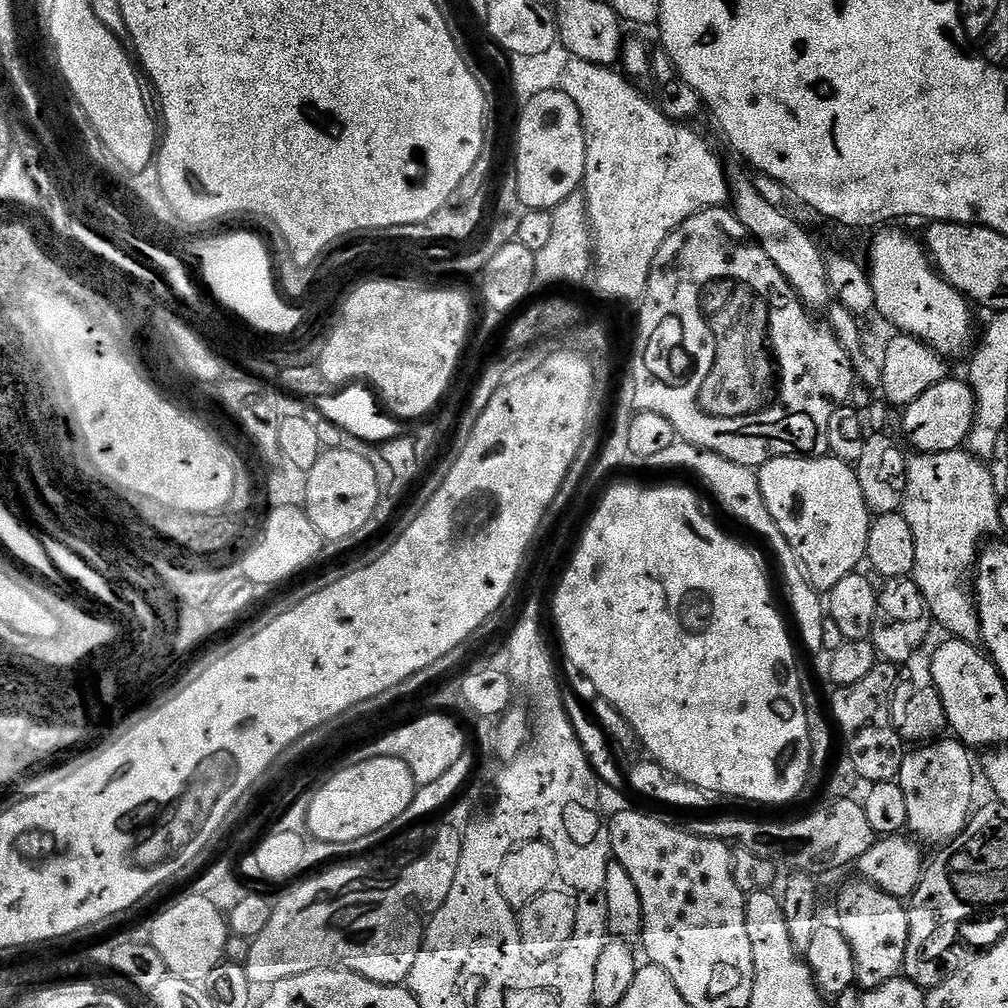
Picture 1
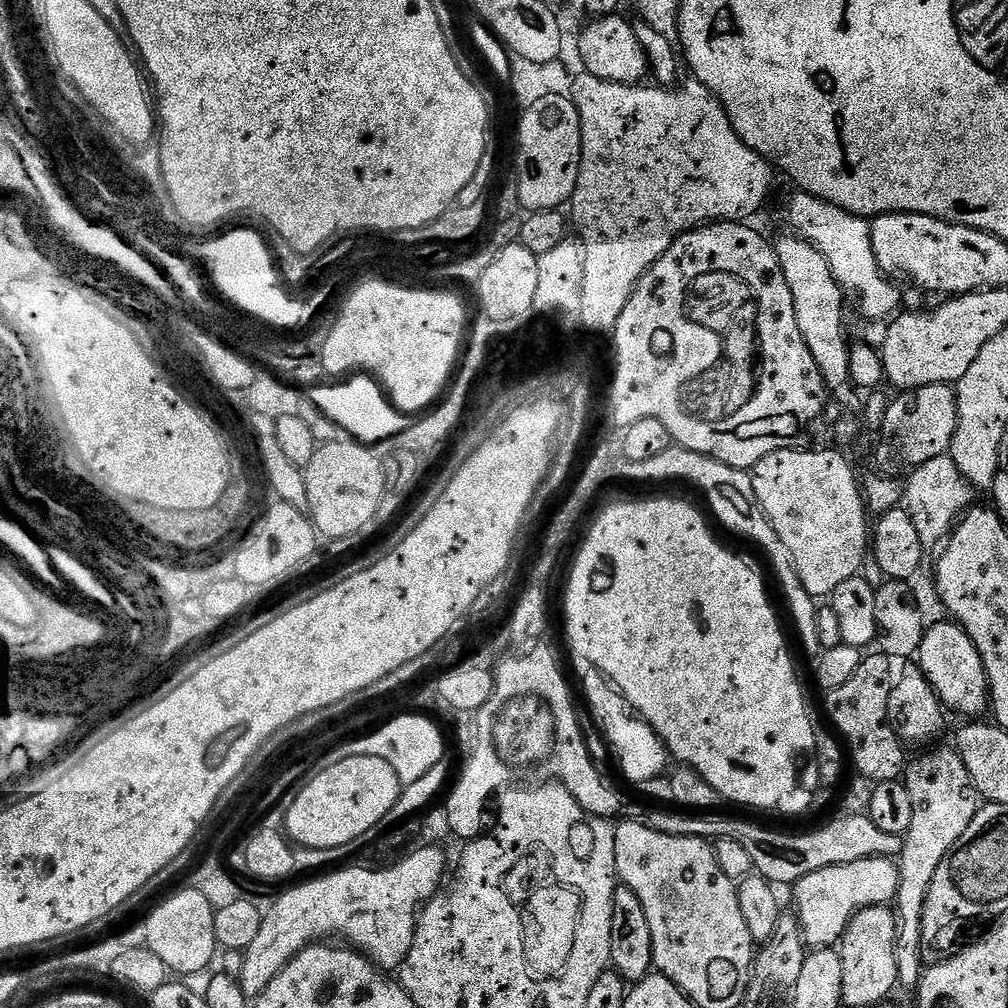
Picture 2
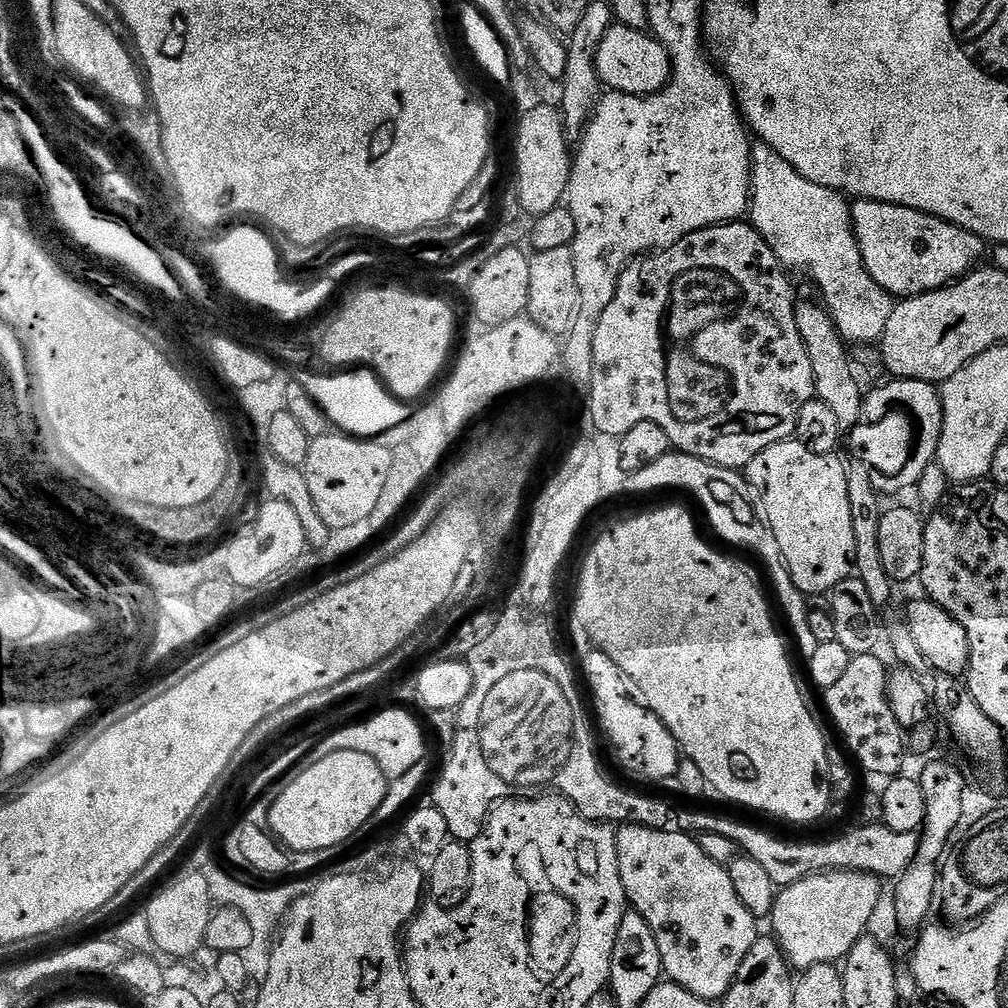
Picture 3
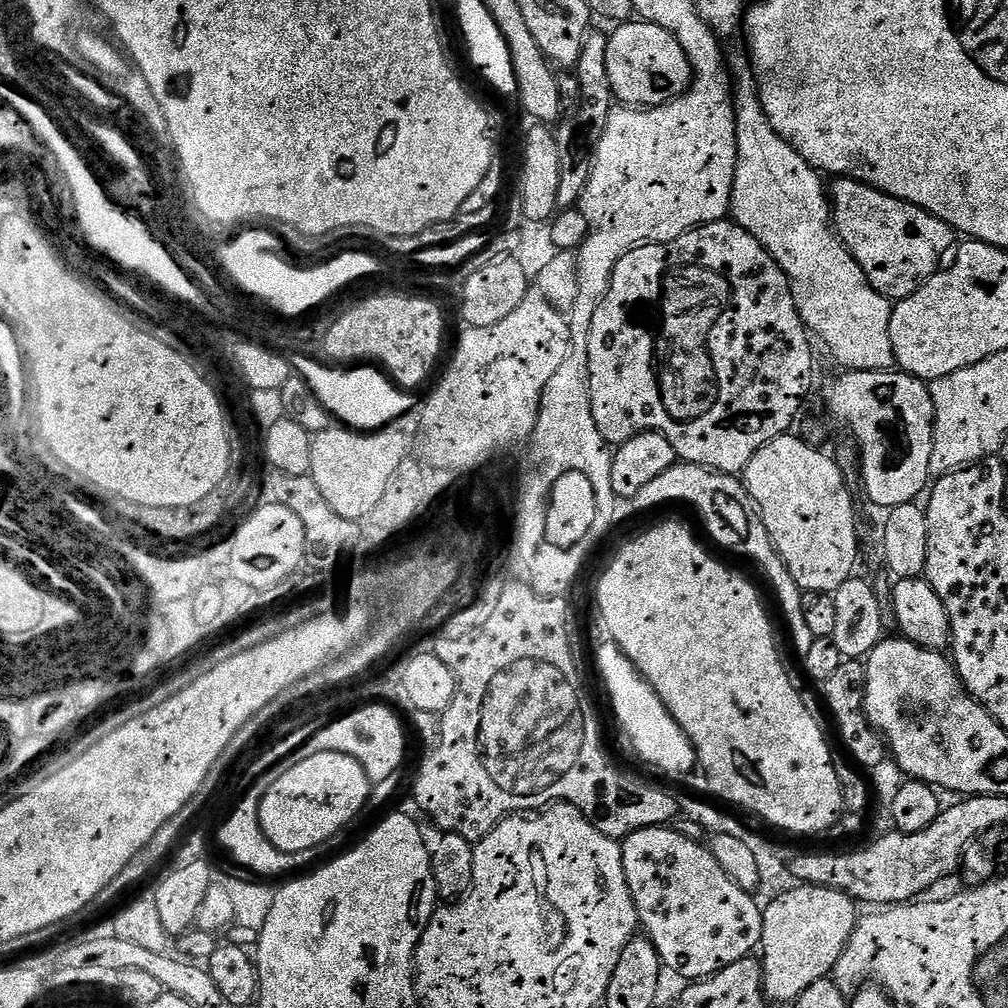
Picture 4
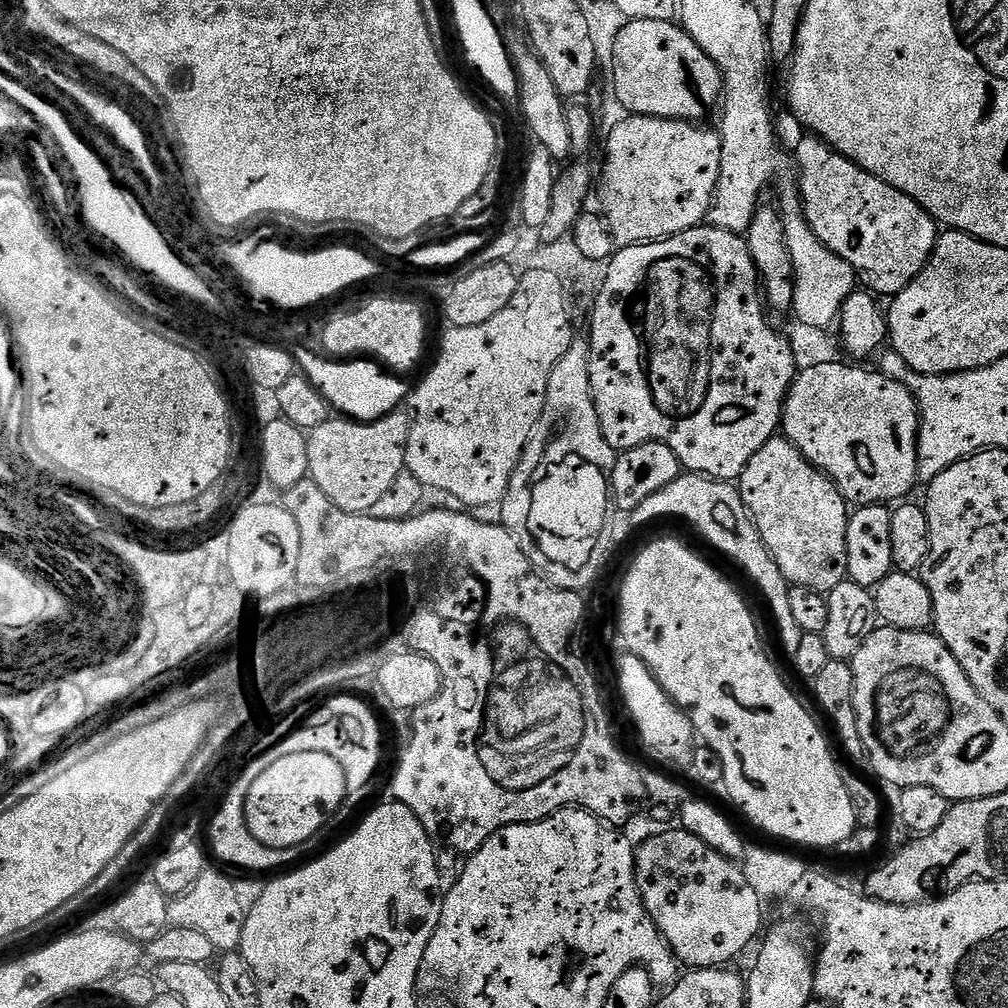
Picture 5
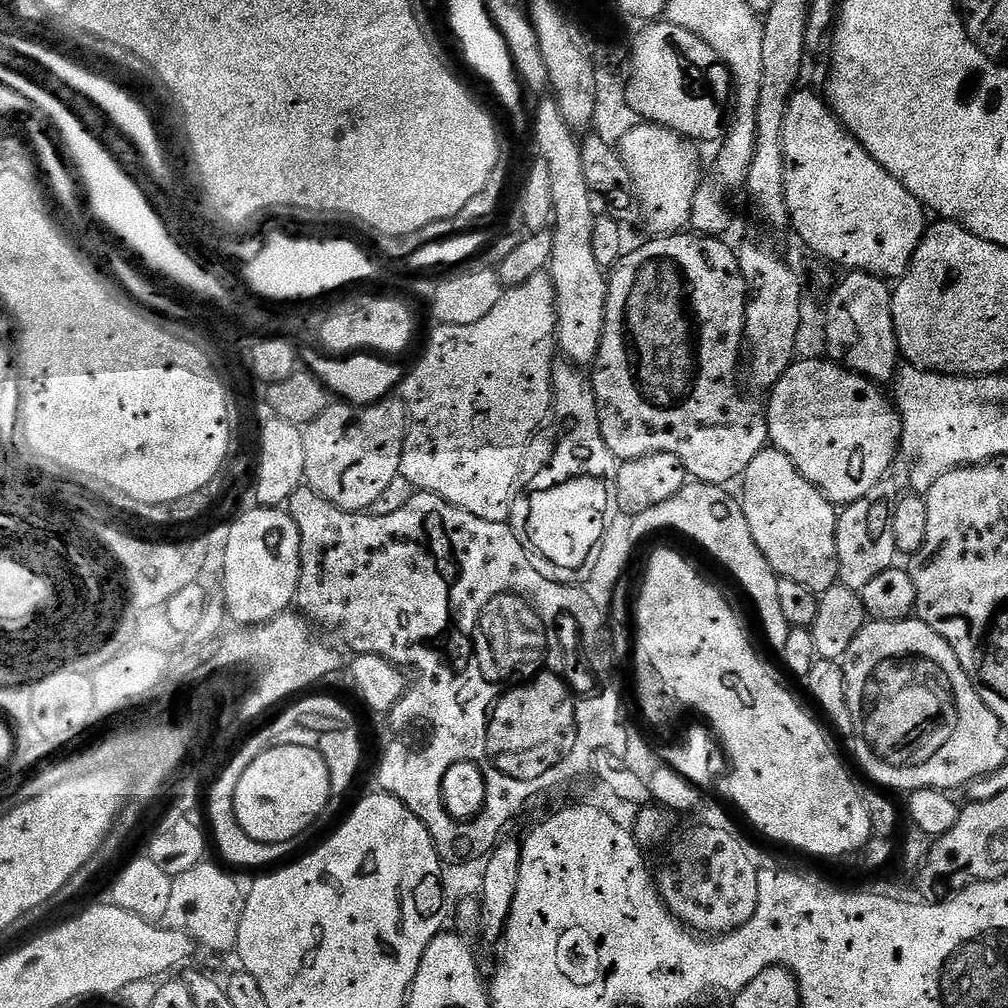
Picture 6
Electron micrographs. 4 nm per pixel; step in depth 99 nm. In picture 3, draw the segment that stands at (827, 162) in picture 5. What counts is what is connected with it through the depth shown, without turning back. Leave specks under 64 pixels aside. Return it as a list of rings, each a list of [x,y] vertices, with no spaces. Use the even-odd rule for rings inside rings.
[[[857,199],[852,204],[852,228],[856,231],[868,273],[874,278],[874,282],[878,282],[878,286],[882,286],[882,290],[886,290],[893,298],[921,296],[956,283],[983,261],[980,259],[983,258],[986,248],[985,241],[979,236],[954,226],[942,218],[910,210],[906,206],[880,204],[877,200]]]

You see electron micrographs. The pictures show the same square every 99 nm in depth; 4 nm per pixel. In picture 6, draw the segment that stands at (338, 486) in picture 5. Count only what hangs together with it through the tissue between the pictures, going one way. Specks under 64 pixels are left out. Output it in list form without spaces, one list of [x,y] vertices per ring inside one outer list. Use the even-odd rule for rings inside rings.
[[[385,398],[375,404],[363,406],[353,406],[348,402],[333,403],[318,419],[310,421],[303,429],[306,446],[304,479],[307,487],[344,512],[364,512],[371,509],[382,490],[386,490],[386,486],[390,486],[390,482],[394,482],[394,478],[400,475],[402,450],[408,433],[408,408],[403,399],[392,399]]]

